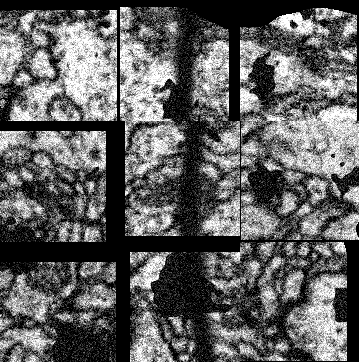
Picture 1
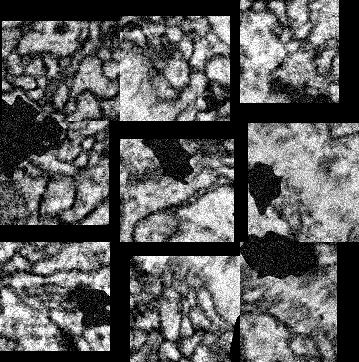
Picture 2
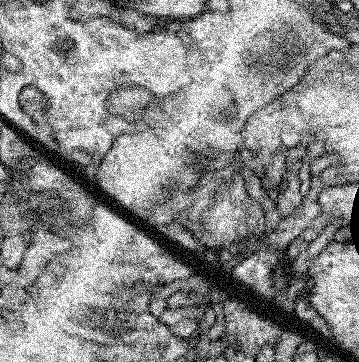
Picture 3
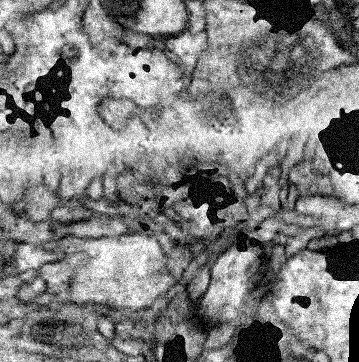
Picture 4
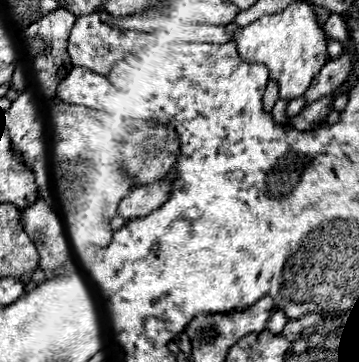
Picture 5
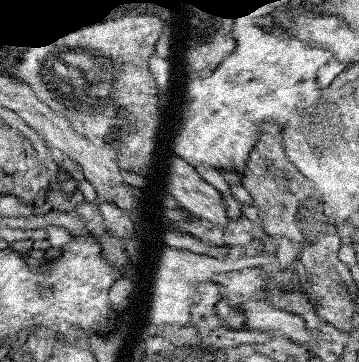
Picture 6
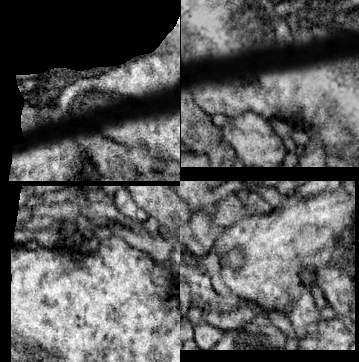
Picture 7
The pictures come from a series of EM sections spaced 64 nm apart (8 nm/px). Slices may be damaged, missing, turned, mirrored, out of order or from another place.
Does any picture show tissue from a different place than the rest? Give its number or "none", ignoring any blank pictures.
5

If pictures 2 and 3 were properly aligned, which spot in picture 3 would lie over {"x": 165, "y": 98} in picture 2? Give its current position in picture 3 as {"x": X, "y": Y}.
{"x": 277, "y": 230}

